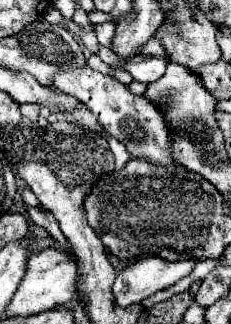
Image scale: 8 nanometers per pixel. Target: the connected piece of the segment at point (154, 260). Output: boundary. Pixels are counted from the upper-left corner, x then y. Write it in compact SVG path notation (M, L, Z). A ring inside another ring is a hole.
M143 256L141 260L125 266L113 284L113 298L117 308L127 308L141 304L151 294L173 286L177 280L193 270L191 260L187 262L167 262L159 256Z

